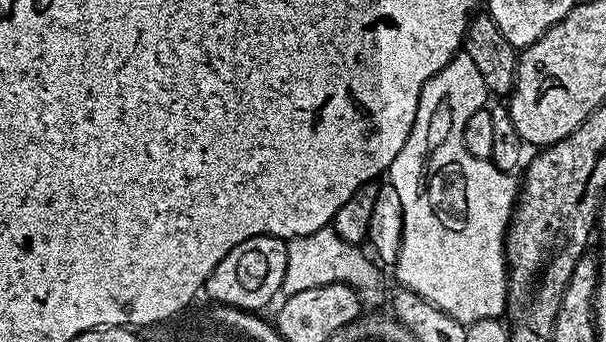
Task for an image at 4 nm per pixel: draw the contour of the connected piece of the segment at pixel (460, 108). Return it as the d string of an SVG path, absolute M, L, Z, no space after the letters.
M463 51L457 53L454 60L446 63L438 75L434 75L422 88L420 88L420 98L418 99L418 115L414 115L414 127L410 131L410 139L406 139L406 147L398 151L398 159L388 168L386 177L392 183L394 190L398 191L399 201L402 203L402 219L404 220L404 230L401 235L400 256L394 264L396 277L403 288L414 291L419 297L424 297L434 307L438 307L446 315L450 315L455 321L460 321L464 326L472 326L478 320L490 320L492 318L503 318L508 308L508 259L504 251L504 242L508 236L508 224L512 221L512 215L516 208L518 196L518 181L511 173L498 171L491 160L483 161L474 159L474 155L462 151L460 144L460 130L464 124L470 120L470 115L474 111L485 108L489 104L490 94L482 79L481 72L468 54Z

